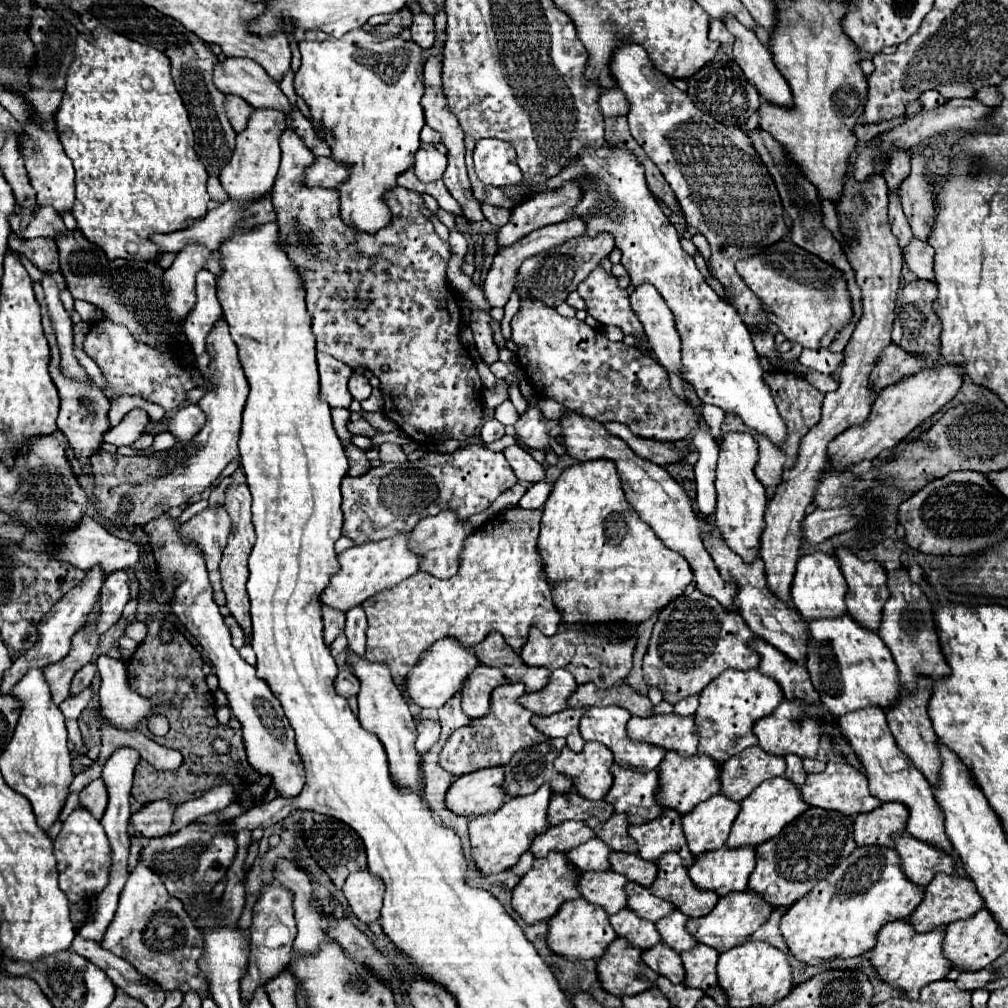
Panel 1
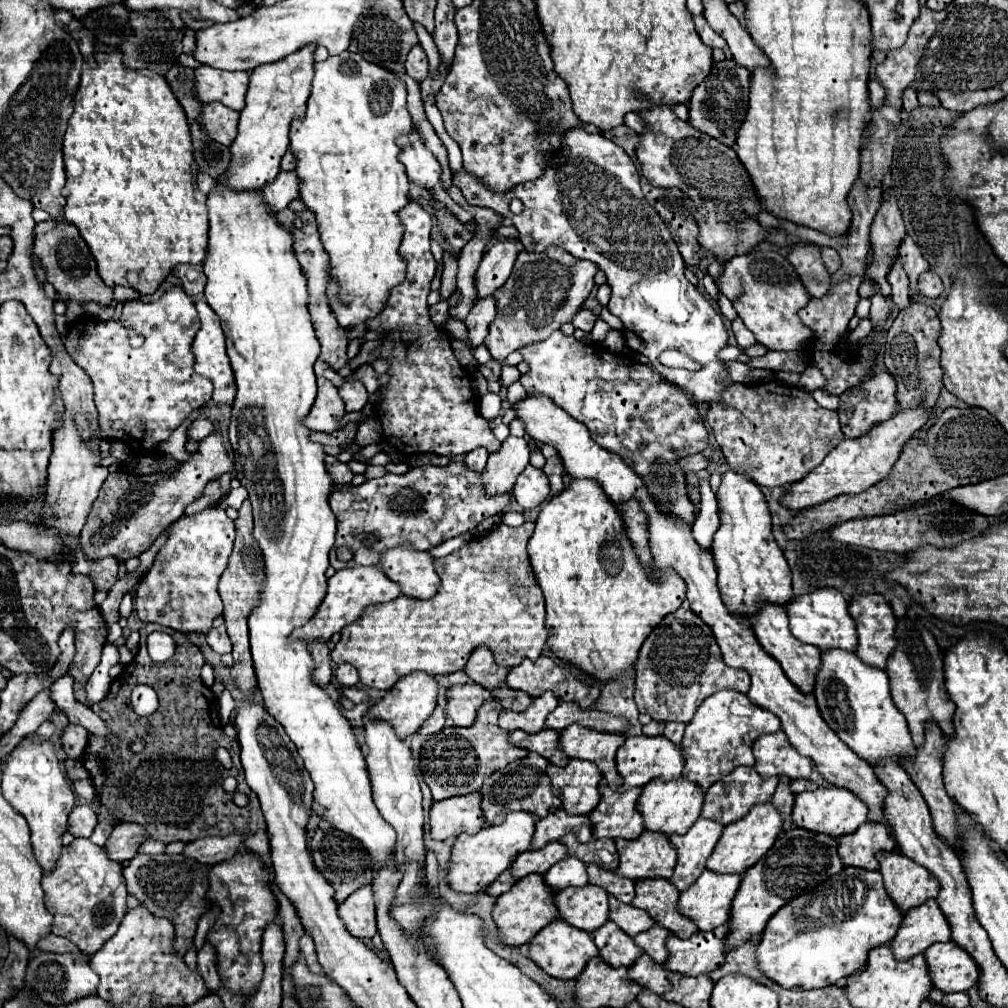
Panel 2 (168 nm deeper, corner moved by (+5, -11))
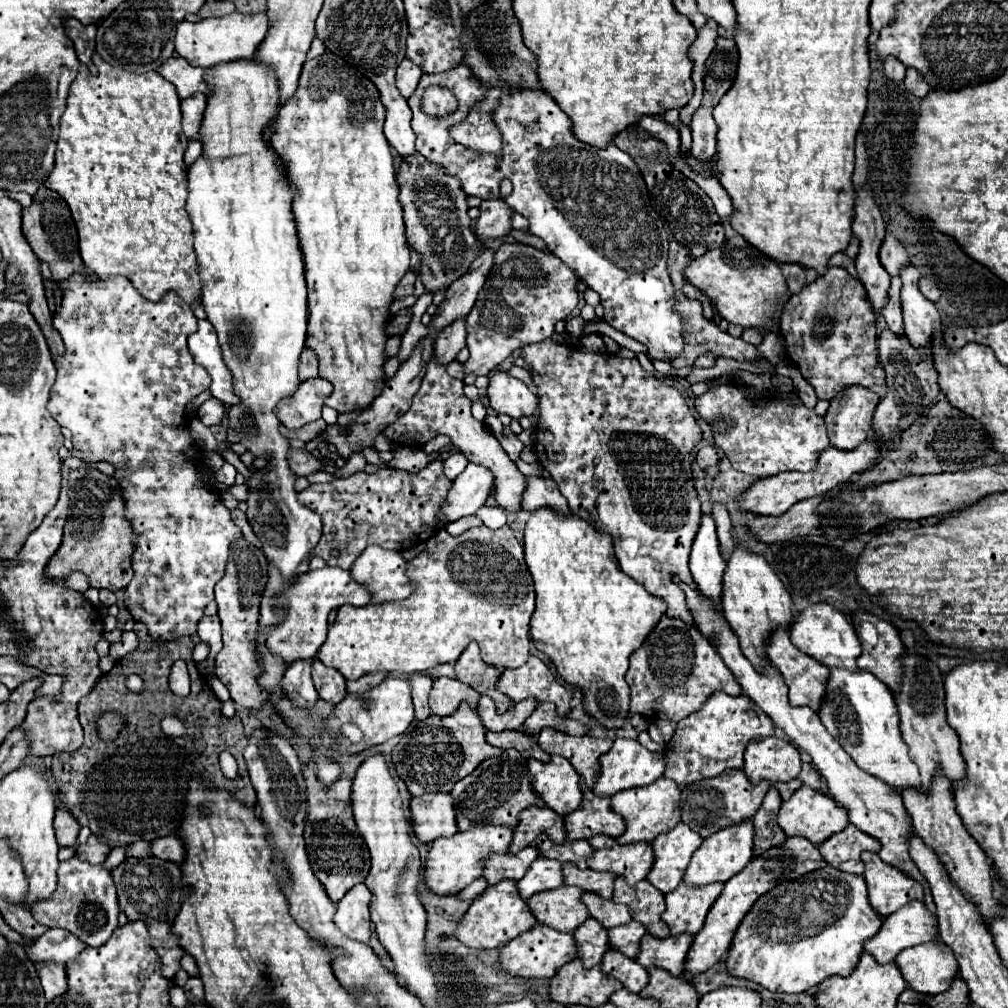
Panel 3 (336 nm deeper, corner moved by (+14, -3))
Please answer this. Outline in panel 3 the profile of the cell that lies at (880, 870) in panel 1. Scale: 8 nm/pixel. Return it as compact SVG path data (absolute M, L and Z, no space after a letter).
M823 867L805 877L779 883L769 893L761 895L755 901L753 909L745 915L739 925L733 945L729 949L729 973L735 977L749 979L753 983L763 985L769 991L783 993L801 993L819 985L823 979L831 975L849 975L863 953L863 943L871 939L883 925L883 917L869 905L867 885L863 875L853 875L839 871L835 867Z

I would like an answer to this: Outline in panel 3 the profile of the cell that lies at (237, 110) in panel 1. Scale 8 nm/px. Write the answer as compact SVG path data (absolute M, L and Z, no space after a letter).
M195 93L193 97L187 97L181 101L181 113L183 113L183 129L189 139L201 139L201 123L203 113L207 107L207 97L203 93Z

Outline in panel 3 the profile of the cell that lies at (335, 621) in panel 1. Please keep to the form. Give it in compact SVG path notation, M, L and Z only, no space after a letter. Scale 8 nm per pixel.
M299 659L293 661L283 677L283 689L297 701L297 705L313 707L317 701L317 691L311 681L311 671L313 671L313 659Z

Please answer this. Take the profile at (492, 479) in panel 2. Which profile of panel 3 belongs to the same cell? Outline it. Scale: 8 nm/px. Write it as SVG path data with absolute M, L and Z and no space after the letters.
M469 463L465 471L453 481L453 489L447 495L447 501L441 509L445 521L457 521L465 515L477 513L485 505L489 493L493 491L493 473L485 465Z

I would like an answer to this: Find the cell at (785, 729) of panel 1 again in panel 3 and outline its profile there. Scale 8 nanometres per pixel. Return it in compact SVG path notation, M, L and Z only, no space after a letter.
M759 737L749 741L747 751L745 751L745 767L743 767L745 775L749 777L751 783L759 783L761 779L767 779L771 783L777 781L789 781L795 779L801 771L801 753L799 749L785 737Z

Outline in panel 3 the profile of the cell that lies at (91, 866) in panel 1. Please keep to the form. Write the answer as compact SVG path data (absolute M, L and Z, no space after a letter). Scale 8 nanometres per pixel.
M73 855L71 859L59 863L57 889L53 891L53 895L49 899L35 901L29 911L45 927L65 929L89 947L103 945L117 927L119 915L117 889L111 871L105 869L105 865L91 865L87 861L81 861L79 855Z

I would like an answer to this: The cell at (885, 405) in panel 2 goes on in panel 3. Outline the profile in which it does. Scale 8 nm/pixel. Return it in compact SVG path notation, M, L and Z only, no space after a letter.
M851 385L831 399L825 415L829 441L839 449L855 449L871 433L879 395L867 387Z

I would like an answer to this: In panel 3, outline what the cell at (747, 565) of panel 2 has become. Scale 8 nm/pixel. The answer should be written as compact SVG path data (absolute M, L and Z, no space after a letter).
M735 541L733 551L725 563L725 573L723 573L723 593L721 593L721 607L723 607L723 617L729 621L733 633L739 637L741 651L749 661L757 667L763 667L763 657L765 657L765 639L769 633L783 625L789 627L789 621L793 621L793 603L791 597L777 577L777 573L771 569L765 557L759 553L753 553L739 541Z

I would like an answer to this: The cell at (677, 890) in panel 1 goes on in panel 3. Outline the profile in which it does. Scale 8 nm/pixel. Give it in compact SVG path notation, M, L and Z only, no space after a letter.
M623 877L615 879L615 903L625 903L631 909L631 917L645 925L647 933L655 937L669 937L669 925L661 919L665 911L665 895L655 889L647 879L631 887Z

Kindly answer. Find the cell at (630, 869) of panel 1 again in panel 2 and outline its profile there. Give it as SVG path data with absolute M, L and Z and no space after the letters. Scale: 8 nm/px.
M588 865L586 871L588 871L588 883L606 889L610 895L614 895L622 903L632 903L632 899L634 899L634 881L632 879L620 877L612 871L596 867L596 865Z

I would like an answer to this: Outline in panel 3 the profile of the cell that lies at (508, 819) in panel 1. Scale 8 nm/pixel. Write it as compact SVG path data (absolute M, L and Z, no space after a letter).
M477 825L467 831L459 831L451 837L441 837L431 843L427 863L425 863L425 881L427 887L437 895L455 895L463 891L469 883L481 877L483 865L491 853L505 853L513 841L513 827L509 825Z

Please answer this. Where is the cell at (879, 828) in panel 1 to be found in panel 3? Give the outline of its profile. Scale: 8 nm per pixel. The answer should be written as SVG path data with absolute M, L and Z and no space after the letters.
M847 825L843 831L833 833L827 841L823 841L819 849L831 867L849 873L863 873L861 851L869 849L877 853L881 849L881 843L875 837L859 831L855 825Z

